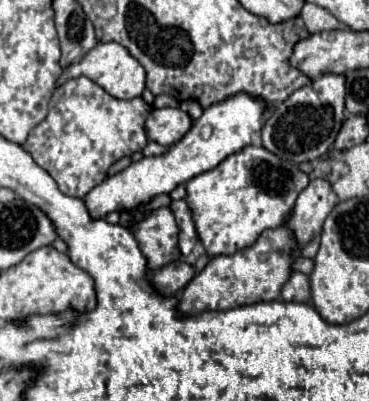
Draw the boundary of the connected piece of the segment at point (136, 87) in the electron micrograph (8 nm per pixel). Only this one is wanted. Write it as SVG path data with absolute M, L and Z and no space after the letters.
M98 42L96 48L92 48L84 58L82 64L74 64L74 68L66 68L64 74L58 80L58 86L62 86L68 78L74 76L88 76L96 84L100 84L108 94L114 98L134 98L140 96L146 88L146 72L140 66L140 62L118 42Z

